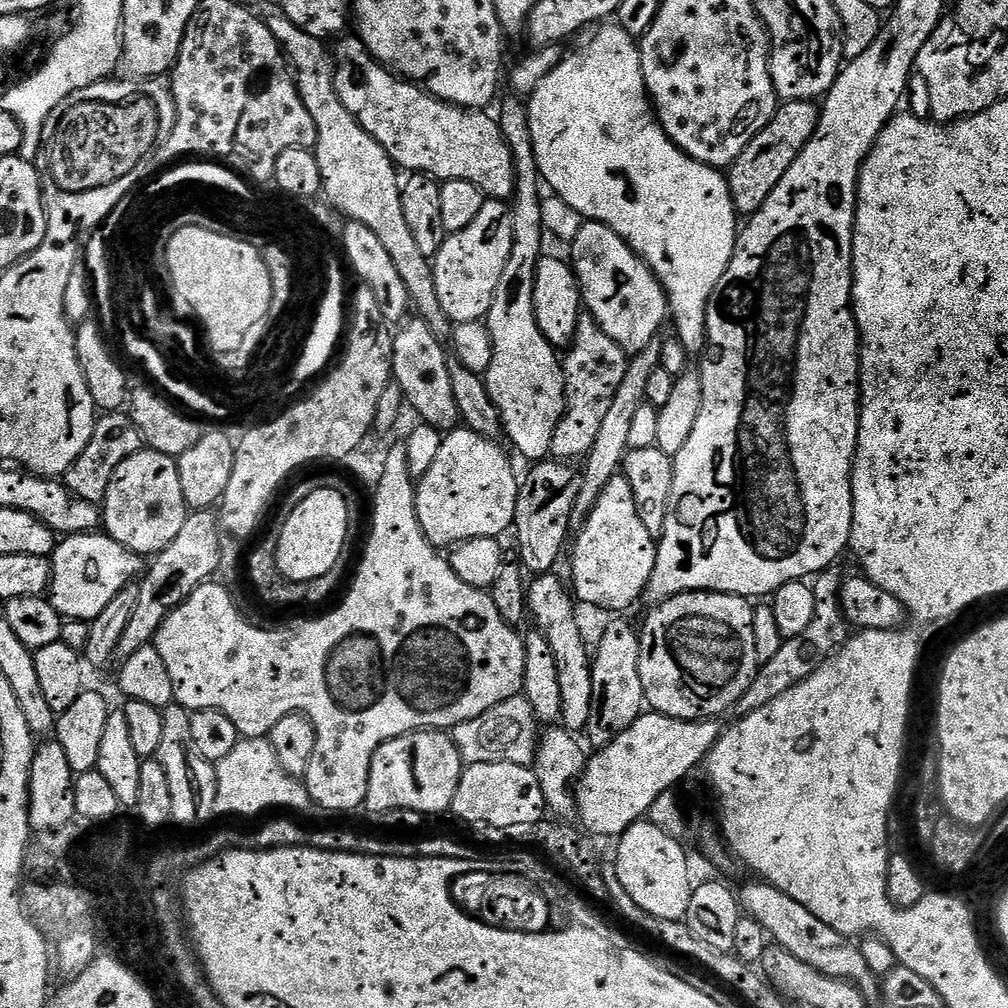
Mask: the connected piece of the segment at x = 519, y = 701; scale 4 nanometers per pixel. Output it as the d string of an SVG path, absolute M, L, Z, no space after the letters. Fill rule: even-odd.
M522 694L490 706L486 714L470 718L451 729L452 740L458 746L458 754L469 764L513 764L523 768L532 768L536 762L536 745L538 743L538 721L534 706Z

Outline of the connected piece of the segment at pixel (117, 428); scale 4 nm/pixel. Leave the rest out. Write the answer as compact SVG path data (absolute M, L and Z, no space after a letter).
M127 411L104 412L96 421L90 442L86 442L86 450L82 450L82 454L78 454L78 458L74 458L74 462L64 472L62 483L73 495L86 502L103 505L110 478L114 478L114 470L118 470L118 466L122 466L130 454L138 454L144 447L142 434Z

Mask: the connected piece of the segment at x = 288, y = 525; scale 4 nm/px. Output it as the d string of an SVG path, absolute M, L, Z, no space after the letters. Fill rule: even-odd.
M321 486L302 498L279 532L276 557L280 573L294 582L308 582L329 575L348 544L348 515L348 499L339 487Z

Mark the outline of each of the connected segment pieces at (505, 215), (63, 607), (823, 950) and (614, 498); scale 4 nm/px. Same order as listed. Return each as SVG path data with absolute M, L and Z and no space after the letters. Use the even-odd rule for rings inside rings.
M485 199L478 218L466 230L451 233L434 258L432 273L438 300L453 325L484 320L496 297L502 270L514 246L514 222L511 207L503 200Z
M99 531L68 534L57 543L52 561L52 586L50 599L65 621L96 620L123 588L129 587L132 580L141 575L142 558L107 534Z
M755 882L748 884L744 889L739 889L738 899L743 911L759 922L765 932L779 947L784 948L800 962L806 962L808 966L814 966L816 970L822 970L827 976L834 976L839 980L850 980L857 985L869 1002L879 1001L882 996L882 988L878 978L866 964L866 958L862 955L859 943L853 937L846 934L838 934L834 926L828 926L806 908L802 902L796 902L794 898L787 896L782 890L767 882Z
M617 474L608 483L606 490L602 490L602 498L598 498L594 510L575 533L574 543L570 548L570 556L572 552L570 584L574 589L575 599L582 603L593 603L608 608L613 614L623 613L620 612L623 608L630 607L639 596L641 599L647 593L650 574L654 574L656 565L656 546L657 541L650 534L650 530L646 530L646 525L638 514L638 506L634 498L634 490L630 490L630 482L623 474Z

